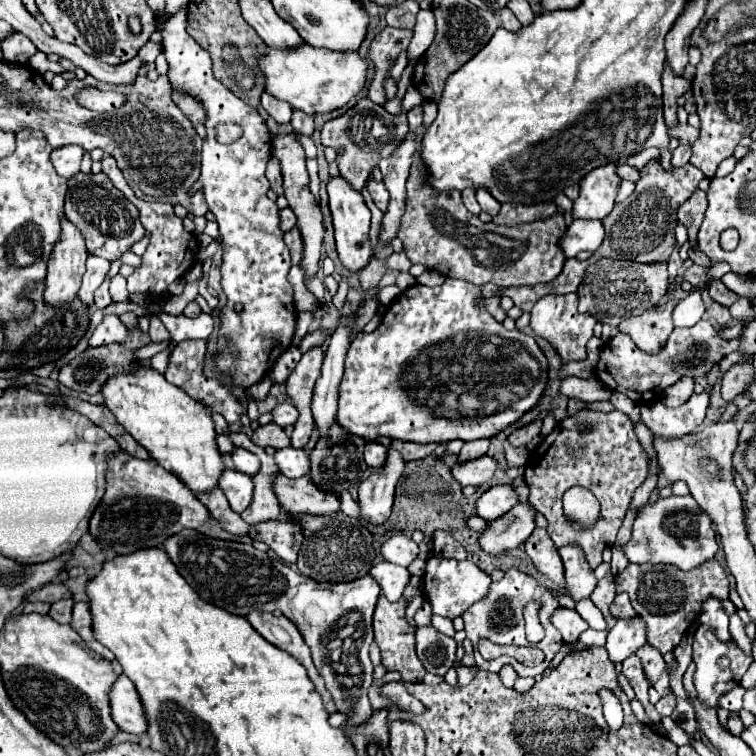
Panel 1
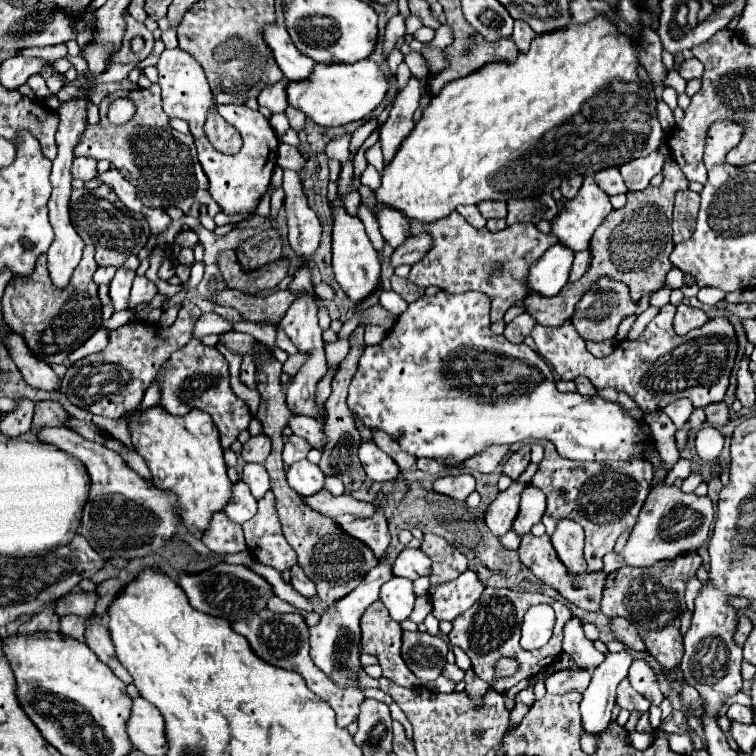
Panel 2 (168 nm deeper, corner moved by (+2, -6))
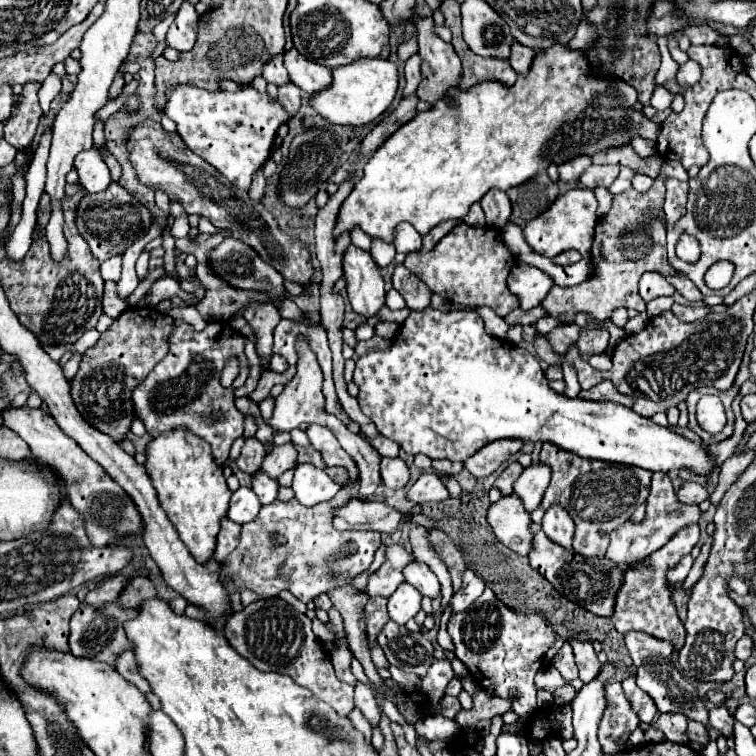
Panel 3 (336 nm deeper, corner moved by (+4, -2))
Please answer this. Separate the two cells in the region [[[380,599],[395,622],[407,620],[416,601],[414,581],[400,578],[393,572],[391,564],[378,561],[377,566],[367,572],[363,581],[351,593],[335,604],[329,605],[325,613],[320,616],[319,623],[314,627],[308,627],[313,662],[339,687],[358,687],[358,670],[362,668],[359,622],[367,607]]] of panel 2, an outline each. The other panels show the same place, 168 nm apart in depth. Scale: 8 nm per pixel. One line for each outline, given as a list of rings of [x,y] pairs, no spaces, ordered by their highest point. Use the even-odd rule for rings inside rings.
[[[378,561],[377,566],[367,572],[363,581],[351,593],[342,600],[336,601],[335,604],[329,605],[325,613],[320,616],[319,623],[314,627],[308,627],[310,654],[313,662],[339,687],[358,687],[358,670],[362,668],[359,622],[367,607],[376,600],[380,600],[381,586],[394,576],[396,574],[393,572],[391,564]]]
[[[399,576],[391,577],[381,586],[380,599],[395,622],[407,620],[414,607],[414,581]]]

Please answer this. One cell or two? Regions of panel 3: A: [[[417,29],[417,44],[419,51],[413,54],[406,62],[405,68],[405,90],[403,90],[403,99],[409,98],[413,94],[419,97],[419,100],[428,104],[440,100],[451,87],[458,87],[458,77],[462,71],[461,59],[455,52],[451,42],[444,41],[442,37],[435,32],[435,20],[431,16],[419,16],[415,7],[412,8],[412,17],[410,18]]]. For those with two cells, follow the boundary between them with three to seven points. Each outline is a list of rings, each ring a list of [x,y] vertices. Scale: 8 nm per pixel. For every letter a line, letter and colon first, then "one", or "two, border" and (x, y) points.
A: two, border (418, 53), (420, 58), (420, 79), (415, 91), (416, 93)

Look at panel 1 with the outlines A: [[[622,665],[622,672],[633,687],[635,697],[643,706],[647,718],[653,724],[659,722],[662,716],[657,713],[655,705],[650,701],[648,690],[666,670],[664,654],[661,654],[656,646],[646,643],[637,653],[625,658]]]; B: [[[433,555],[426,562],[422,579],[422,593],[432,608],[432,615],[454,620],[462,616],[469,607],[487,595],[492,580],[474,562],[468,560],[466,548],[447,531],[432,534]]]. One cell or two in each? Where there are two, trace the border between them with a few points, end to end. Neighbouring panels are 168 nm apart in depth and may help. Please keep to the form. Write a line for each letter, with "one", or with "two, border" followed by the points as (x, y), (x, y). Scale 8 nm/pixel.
A: two, border (636, 653), (640, 660), (641, 668), (651, 685)
B: two, border (433, 555), (458, 560), (467, 559)

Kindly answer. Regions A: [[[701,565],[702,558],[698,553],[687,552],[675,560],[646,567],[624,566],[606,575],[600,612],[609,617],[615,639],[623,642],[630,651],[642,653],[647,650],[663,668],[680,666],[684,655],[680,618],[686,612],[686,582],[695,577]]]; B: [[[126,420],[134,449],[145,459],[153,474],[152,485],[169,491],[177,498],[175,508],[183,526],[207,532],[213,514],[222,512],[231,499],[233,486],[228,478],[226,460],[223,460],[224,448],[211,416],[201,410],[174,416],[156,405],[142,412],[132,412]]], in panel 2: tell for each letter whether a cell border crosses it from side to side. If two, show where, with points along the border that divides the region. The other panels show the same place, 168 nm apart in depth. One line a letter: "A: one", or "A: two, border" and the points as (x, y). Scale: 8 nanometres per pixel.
A: two, border (610, 619), (619, 616), (630, 621), (646, 649)
B: one

